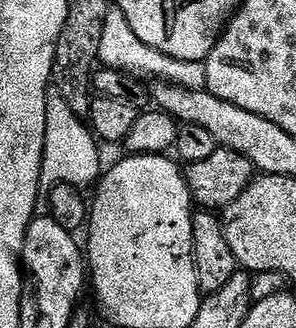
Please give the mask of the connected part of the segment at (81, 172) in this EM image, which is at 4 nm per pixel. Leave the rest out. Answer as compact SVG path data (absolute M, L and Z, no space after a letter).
M50 87L47 94L47 134L43 146L43 162L41 163L41 189L35 202L34 217L49 215L49 191L57 184L70 184L85 190L96 185L102 177L101 152L99 141L93 129L82 117L71 111L71 106L63 102L63 94Z

